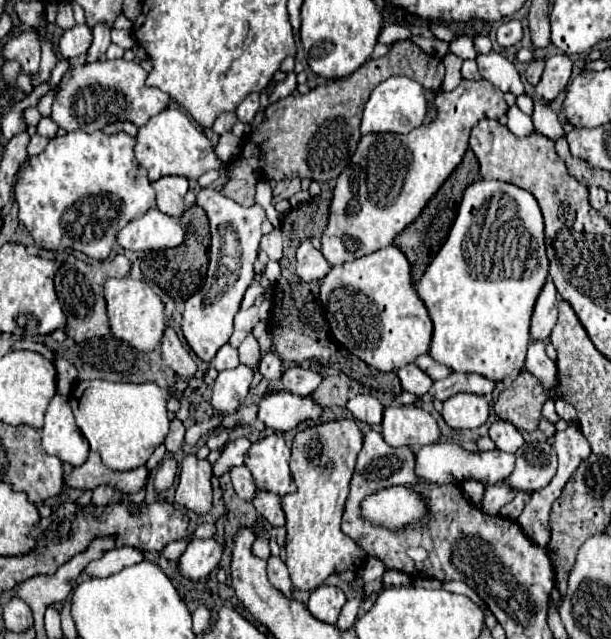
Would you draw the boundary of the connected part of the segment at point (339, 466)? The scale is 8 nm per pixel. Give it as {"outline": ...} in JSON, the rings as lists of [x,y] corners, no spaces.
{"outline":[[[354,419],[330,421],[296,433],[290,469],[298,485],[296,493],[282,497],[286,513],[286,567],[294,587],[314,591],[328,575],[354,569],[356,559],[366,561],[366,551],[342,533],[342,513],[350,493],[356,457],[362,449],[362,431]]]}

